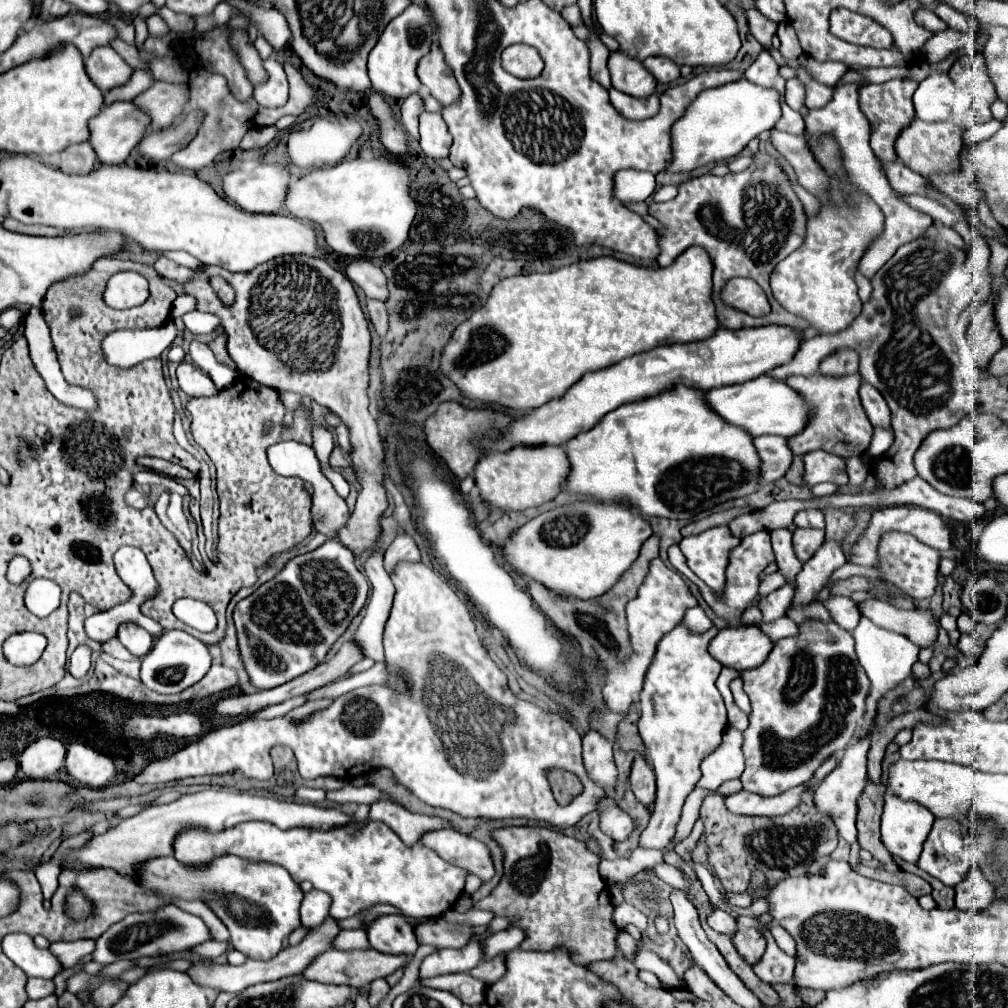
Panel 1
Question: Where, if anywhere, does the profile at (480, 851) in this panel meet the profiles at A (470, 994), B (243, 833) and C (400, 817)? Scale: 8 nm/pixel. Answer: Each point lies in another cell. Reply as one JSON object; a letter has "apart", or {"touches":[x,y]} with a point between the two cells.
{"A":"apart","B":{"touches":[442,857]},"C":{"touches":[432,829]}}

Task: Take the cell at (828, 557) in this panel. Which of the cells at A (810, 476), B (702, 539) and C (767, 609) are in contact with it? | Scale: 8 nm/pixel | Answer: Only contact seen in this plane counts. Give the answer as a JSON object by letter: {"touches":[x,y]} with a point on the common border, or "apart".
{"A":"apart","B":"apart","C":{"touches":[793,596]}}

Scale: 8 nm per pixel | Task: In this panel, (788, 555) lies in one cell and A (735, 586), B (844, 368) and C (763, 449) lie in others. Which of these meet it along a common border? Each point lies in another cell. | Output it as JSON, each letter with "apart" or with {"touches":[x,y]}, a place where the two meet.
{"A":{"touches":[771,546]},"B":"apart","C":"apart"}

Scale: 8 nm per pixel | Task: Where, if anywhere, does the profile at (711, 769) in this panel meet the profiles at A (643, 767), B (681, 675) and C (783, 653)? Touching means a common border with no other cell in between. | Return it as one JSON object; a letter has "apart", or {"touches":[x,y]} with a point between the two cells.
{"A":"apart","B":{"touches":[710,755]},"C":{"touches":[743,755]}}

